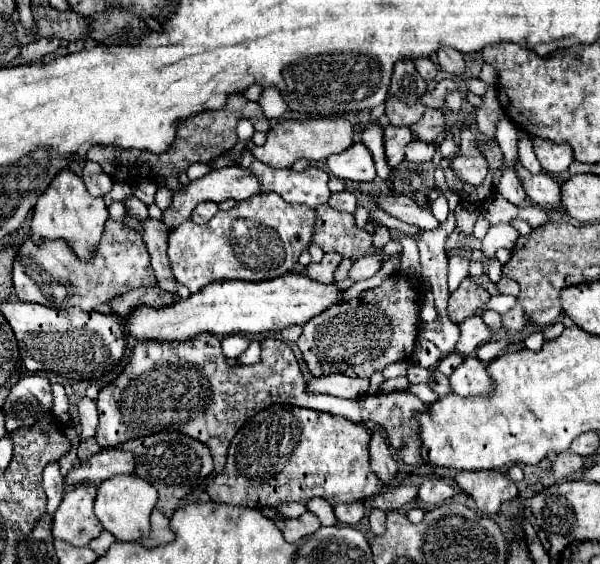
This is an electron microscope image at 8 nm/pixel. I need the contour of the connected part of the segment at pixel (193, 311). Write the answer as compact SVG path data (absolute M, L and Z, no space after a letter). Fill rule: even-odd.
M289 273L265 283L245 281L217 281L209 287L193 293L187 299L179 299L167 307L137 307L129 319L123 319L123 331L127 337L141 341L189 341L201 333L233 335L233 333L263 333L281 331L289 325L303 325L315 315L323 313L333 303L339 303L341 289L335 285L323 285L307 279L301 273Z

